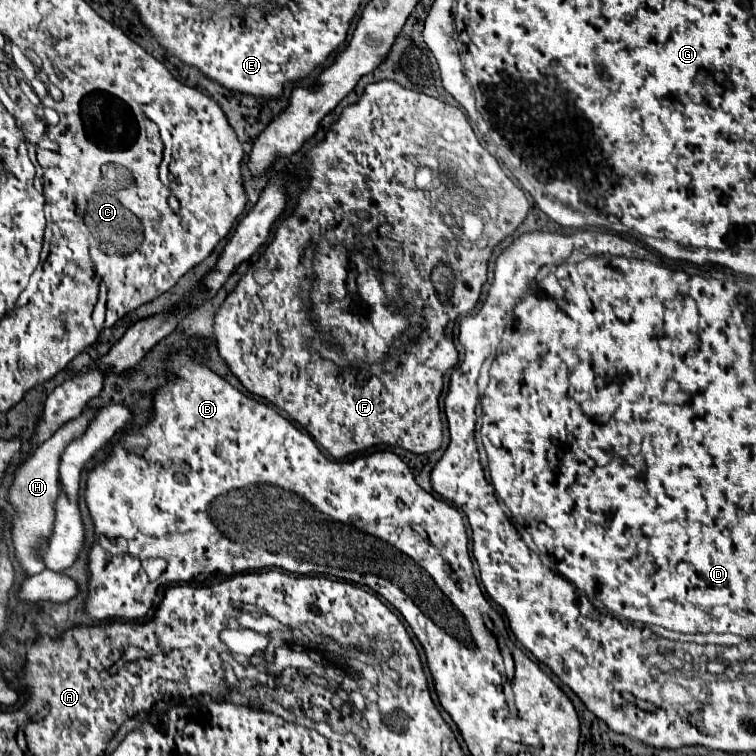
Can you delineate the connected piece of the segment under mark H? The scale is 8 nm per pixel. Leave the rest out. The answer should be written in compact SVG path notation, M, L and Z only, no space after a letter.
M87 407L77 419L71 419L69 423L61 425L55 435L51 439L47 439L43 445L39 445L33 453L33 457L17 471L15 477L15 485L9 491L9 501L15 505L17 509L17 517L13 521L13 543L15 543L15 551L17 551L17 561L19 567L29 573L41 573L45 569L43 563L43 547L47 543L47 539L53 535L53 525L55 525L55 501L61 495L61 479L59 479L59 463L61 463L61 455L65 451L65 447L75 441L77 437L81 437L89 423L97 417L99 409L91 409Z

